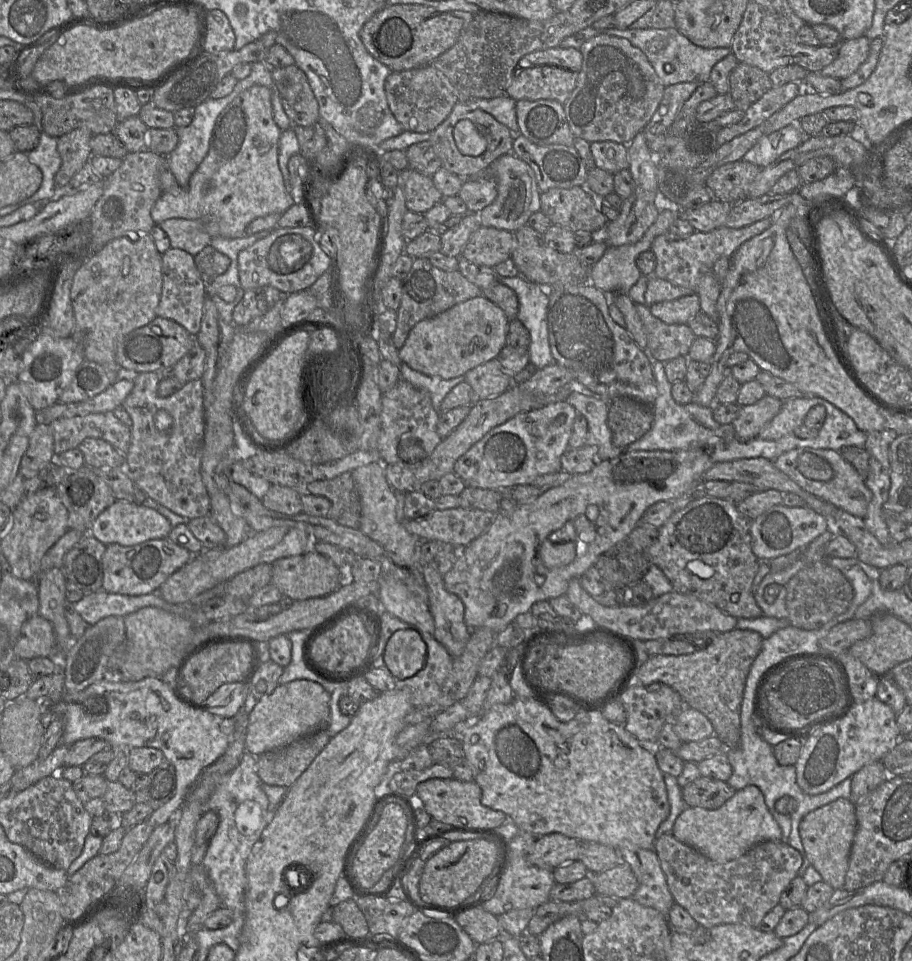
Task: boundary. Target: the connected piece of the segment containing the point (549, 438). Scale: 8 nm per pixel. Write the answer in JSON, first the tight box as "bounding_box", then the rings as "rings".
{"bounding_box":[453,401,576,491],"rings":[[[567,401],[521,412],[475,443],[455,462],[453,472],[467,487],[499,491],[548,478],[562,470],[561,457],[569,449],[576,415],[576,409]]]}

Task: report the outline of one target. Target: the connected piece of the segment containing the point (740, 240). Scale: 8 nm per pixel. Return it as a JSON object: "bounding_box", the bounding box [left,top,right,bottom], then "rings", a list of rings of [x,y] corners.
{"bounding_box":[650,218,773,291],"rings":[[[766,218],[740,228],[721,227],[710,232],[694,232],[687,238],[670,233],[657,236],[650,248],[656,257],[654,275],[674,285],[695,291],[701,276],[712,271],[719,258],[732,257],[743,243],[769,229],[773,222],[771,218]]]}

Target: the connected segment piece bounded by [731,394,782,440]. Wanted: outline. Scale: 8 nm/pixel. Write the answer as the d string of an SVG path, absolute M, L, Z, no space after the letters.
M766 394L756 403L740 407L738 416L731 423L737 438L756 438L761 429L779 413L781 406L782 400Z

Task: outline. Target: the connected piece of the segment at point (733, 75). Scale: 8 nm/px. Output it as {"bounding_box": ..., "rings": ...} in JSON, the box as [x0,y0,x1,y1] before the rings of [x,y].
{"bounding_box":[729,63,773,110],"rings":[[[739,63],[729,75],[729,94],[738,109],[744,110],[773,87],[769,73],[756,66]]]}

